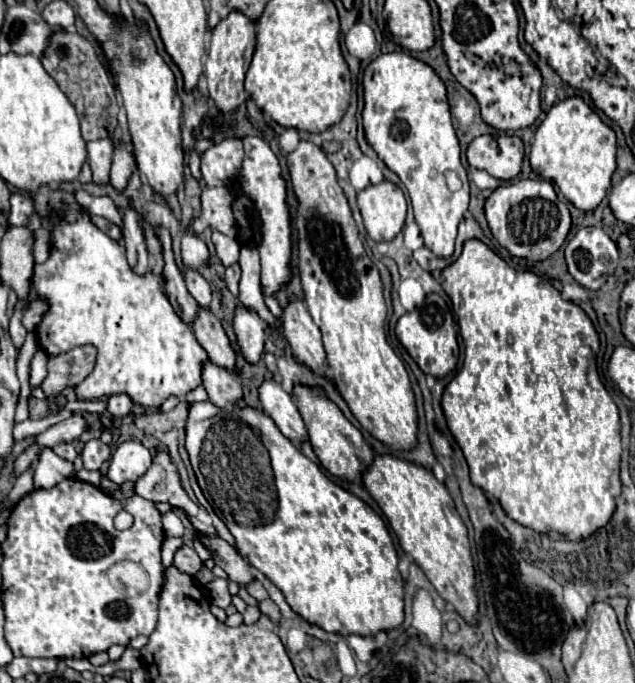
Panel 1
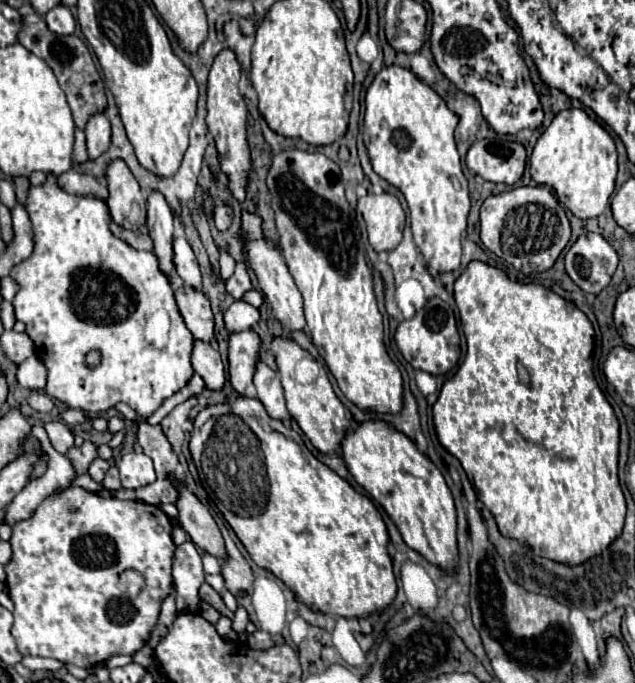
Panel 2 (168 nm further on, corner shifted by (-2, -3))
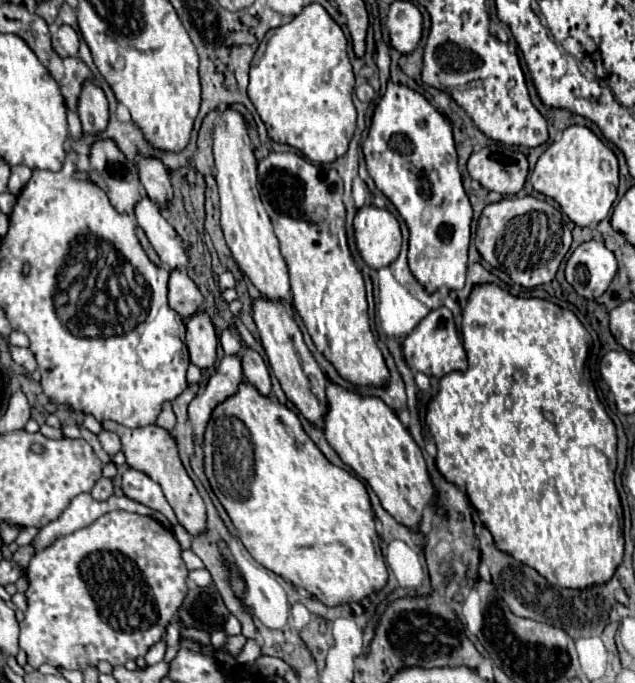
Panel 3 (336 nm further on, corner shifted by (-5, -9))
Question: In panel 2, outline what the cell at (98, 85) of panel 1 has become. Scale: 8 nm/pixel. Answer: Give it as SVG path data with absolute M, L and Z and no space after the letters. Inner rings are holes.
M37 12L23 14L21 18L23 18L23 26L21 26L21 32L17 34L17 40L29 52L33 52L39 58L43 58L47 62L47 66L55 72L55 76L59 80L59 86L67 96L75 126L79 126L83 130L83 126L87 124L89 116L99 112L99 110L105 110L105 106L107 106L103 80L101 80L101 76L99 76L99 72L97 72L97 68L93 64L93 58L91 58L87 46L73 34L71 36L57 36L57 34L49 32L43 16L39 16Z

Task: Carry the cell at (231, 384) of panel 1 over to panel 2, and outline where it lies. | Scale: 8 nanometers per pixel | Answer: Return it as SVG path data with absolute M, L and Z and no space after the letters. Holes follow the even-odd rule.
M195 340L193 342L193 354L191 354L191 364L197 374L205 380L207 388L211 390L221 390L225 384L225 366L221 362L221 356L213 344Z

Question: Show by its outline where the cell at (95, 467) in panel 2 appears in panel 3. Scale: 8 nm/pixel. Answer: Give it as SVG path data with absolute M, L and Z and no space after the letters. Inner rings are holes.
M102 476L102 478L94 484L94 488L92 488L92 496L94 496L96 500L106 500L110 494L112 494L112 480Z

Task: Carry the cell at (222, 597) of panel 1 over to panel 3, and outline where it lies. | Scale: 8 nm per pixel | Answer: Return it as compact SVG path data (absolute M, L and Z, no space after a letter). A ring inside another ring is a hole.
M192 570L192 572L188 574L188 578L194 580L198 586L212 586L212 584L214 584L208 570Z

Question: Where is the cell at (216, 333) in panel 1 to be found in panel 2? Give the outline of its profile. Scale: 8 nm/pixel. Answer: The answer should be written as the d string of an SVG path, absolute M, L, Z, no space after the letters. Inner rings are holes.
M183 284L175 288L175 300L191 334L217 348L217 340L213 336L213 312L207 296L201 290L191 290L191 286Z

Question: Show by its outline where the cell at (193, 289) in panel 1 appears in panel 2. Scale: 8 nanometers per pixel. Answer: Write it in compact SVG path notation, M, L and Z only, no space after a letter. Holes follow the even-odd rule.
M177 236L173 240L173 266L177 276L181 276L185 284L193 288L201 288L201 272L199 272L197 258L183 236Z

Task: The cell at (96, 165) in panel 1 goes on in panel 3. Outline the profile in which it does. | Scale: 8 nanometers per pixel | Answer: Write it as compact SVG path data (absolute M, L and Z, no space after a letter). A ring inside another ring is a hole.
M92 82L84 84L78 102L78 116L82 120L84 134L100 136L106 130L110 114L108 114L108 100L102 88L98 88Z

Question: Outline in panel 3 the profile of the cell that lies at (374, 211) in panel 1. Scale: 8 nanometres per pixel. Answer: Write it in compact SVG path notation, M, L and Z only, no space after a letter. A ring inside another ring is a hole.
M362 206L354 218L356 246L370 268L390 266L400 254L400 224L388 210Z

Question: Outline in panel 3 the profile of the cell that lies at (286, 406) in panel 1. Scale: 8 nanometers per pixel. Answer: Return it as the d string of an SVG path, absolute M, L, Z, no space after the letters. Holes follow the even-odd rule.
M246 348L246 350L242 352L242 370L244 370L246 380L248 380L262 396L274 396L274 394L272 394L272 382L270 382L268 366L264 364L262 356L260 356L256 350Z

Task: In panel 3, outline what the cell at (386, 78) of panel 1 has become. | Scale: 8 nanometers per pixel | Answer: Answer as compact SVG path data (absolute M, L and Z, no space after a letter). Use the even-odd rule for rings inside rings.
M388 82L384 96L374 108L372 124L368 138L364 140L364 156L368 172L376 182L376 188L382 190L388 200L396 206L400 216L406 220L410 230L410 250L408 264L420 284L426 284L430 292L446 286L450 290L464 288L466 266L468 266L468 244L470 244L470 224L472 224L472 206L462 186L462 176L458 170L458 154L452 138L450 120L440 114L422 94L416 90Z

